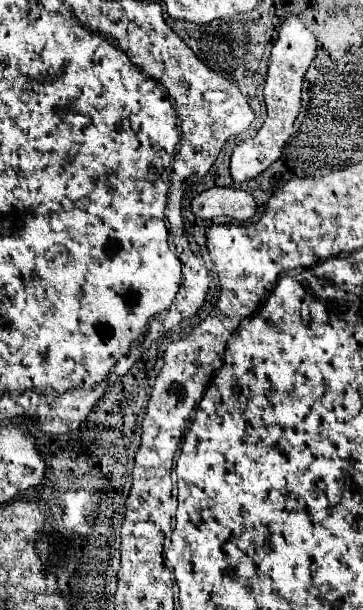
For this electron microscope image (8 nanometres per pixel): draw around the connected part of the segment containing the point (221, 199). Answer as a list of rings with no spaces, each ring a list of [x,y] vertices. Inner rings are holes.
[[[212,188],[192,200],[192,212],[200,218],[230,216],[246,222],[258,212],[258,204],[254,196],[242,188]]]

